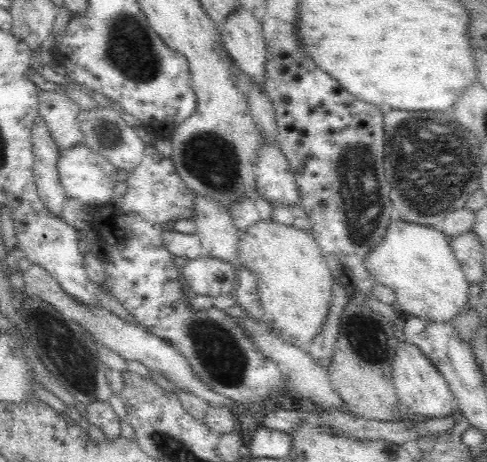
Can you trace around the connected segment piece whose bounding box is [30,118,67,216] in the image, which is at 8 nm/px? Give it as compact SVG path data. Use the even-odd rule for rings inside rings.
M40 118L32 127L30 144L34 153L34 180L42 204L52 216L61 216L67 194L60 184L57 169L60 150Z

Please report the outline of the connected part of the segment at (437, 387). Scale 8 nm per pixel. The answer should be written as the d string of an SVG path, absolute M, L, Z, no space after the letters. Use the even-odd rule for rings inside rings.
M408 341L398 342L398 348L396 348L394 360L392 360L392 368L393 386L399 402L404 404L407 410L424 415L426 419L452 415L455 401L452 391L438 368L428 360L427 356L422 354L415 344L410 344Z

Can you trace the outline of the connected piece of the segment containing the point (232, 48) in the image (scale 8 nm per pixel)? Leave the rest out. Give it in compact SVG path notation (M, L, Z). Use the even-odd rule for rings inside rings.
M239 5L220 25L227 54L264 91L265 49L260 17Z

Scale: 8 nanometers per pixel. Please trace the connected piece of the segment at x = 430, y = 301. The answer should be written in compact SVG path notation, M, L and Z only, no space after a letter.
M394 218L386 235L366 256L365 266L376 283L394 290L396 309L434 322L451 322L471 300L465 275L443 232L425 224Z

